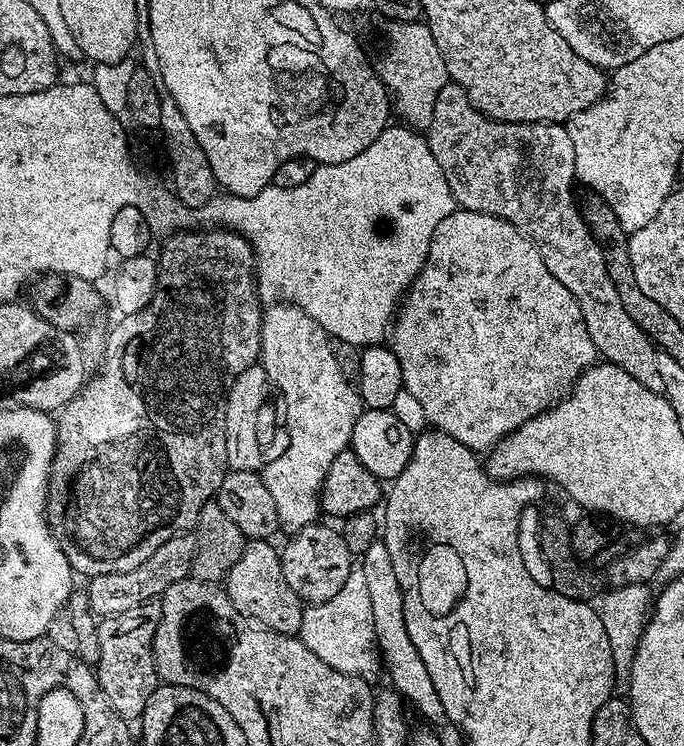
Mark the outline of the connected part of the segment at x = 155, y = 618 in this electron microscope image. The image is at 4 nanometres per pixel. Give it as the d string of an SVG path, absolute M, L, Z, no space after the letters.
M149 602L134 606L134 610L126 610L123 614L105 616L96 626L100 647L100 661L94 666L96 677L102 686L102 694L110 698L110 706L114 706L120 717L129 722L143 717L150 694L154 694L161 683L152 649L159 621L159 603Z

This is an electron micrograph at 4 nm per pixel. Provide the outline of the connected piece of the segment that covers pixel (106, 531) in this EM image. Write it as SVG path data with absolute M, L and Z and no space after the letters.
M213 227L211 230L185 230L182 232L174 232L171 236L163 241L164 249L158 255L158 263L156 266L156 293L150 298L150 302L146 306L142 306L142 310L138 310L138 314L130 314L129 316L120 316L117 324L108 332L108 342L104 346L104 361L100 364L100 373L96 377L89 379L84 387L80 389L79 394L73 398L71 402L59 409L58 419L56 420L56 458L54 461L54 479L51 481L48 489L48 507L46 515L48 518L48 526L52 530L52 535L56 537L56 541L60 543L60 549L66 554L66 558L70 562L73 573L84 575L84 578L91 578L98 574L118 574L122 570L134 570L134 566L142 566L142 562L146 562L146 558L150 558L150 554L154 554L154 550L158 550L158 546L162 546L162 542L166 542L170 538L187 533L189 530L195 529L196 519L200 516L202 506L206 506L215 497L218 486L222 486L222 478L228 468L228 459L226 458L226 414L224 413L224 398L228 395L228 385L230 383L230 374L235 377L242 374L242 370L246 370L250 365L257 363L260 359L260 327L264 321L262 315L262 297L256 293L256 253L252 244L248 239L235 231L229 231L226 228Z

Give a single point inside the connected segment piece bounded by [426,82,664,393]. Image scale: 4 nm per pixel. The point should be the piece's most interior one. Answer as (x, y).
(523, 173)

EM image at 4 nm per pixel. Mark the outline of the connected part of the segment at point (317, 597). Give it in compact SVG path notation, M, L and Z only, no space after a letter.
M323 522L308 524L291 537L288 545L283 546L280 552L282 574L286 574L286 582L290 582L290 590L298 594L298 598L305 605L321 604L342 586L346 586L346 578L350 578L350 570L354 563L354 557L346 546L343 535L332 528L327 528Z

